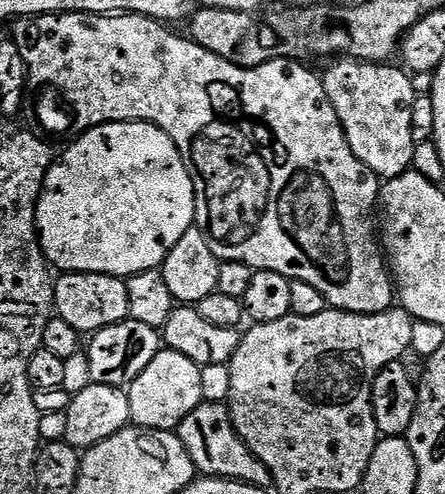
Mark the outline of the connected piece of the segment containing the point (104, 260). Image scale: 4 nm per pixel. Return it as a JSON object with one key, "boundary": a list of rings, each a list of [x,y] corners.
{"boundary":[[[108,122],[102,126],[96,126],[90,130],[85,131],[84,134],[74,137],[74,142],[66,148],[65,151],[60,151],[59,157],[54,161],[52,168],[47,172],[45,177],[45,183],[41,189],[41,199],[37,201],[37,236],[41,239],[41,248],[45,251],[45,257],[54,267],[58,266],[58,271],[72,272],[74,274],[110,274],[112,278],[120,278],[122,280],[128,280],[135,274],[145,273],[148,270],[156,270],[165,261],[165,257],[171,252],[171,248],[175,248],[175,244],[179,244],[179,240],[185,235],[185,233],[191,229],[194,229],[195,222],[193,217],[198,217],[199,203],[197,201],[197,193],[195,192],[195,184],[193,183],[193,176],[189,168],[188,161],[184,154],[181,153],[181,149],[177,147],[177,142],[171,136],[167,136],[167,132],[163,132],[157,126],[151,125],[150,122]]]}

